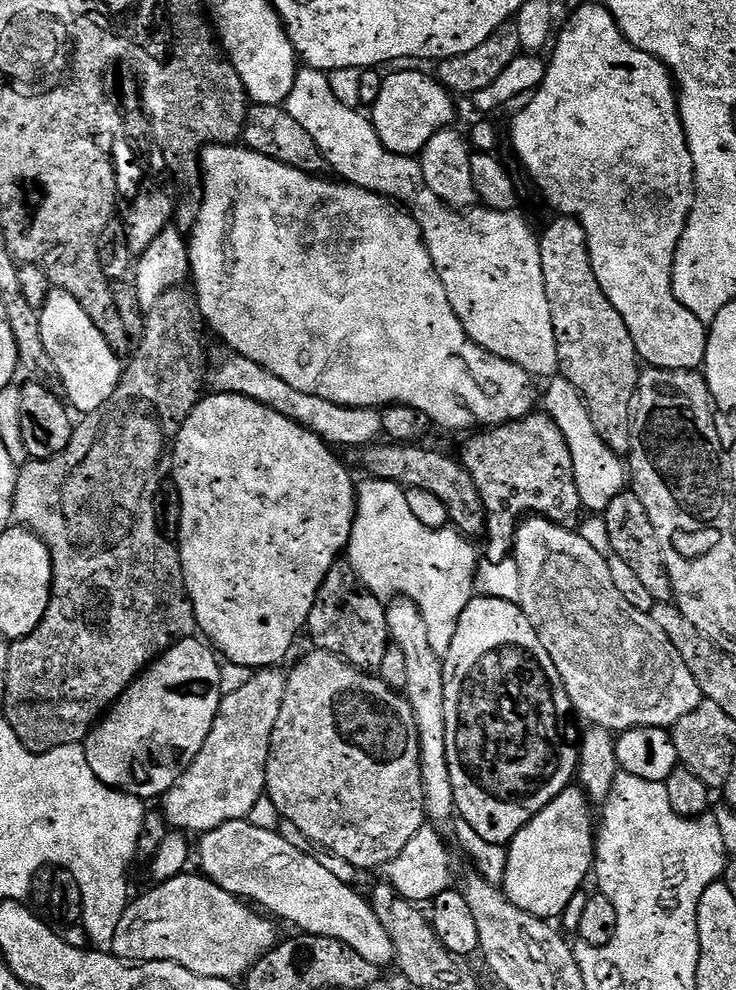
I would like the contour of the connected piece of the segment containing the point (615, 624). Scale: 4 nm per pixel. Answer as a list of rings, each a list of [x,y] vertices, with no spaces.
[[[529,515],[516,529],[514,559],[518,581],[518,603],[524,609],[526,618],[530,618],[530,626],[534,626],[542,646],[546,646],[546,654],[550,654],[554,666],[558,666],[558,674],[566,686],[566,694],[572,699],[573,709],[579,715],[581,712],[589,720],[587,722],[589,725],[606,728],[613,734],[629,732],[632,728],[663,728],[668,730],[673,724],[686,718],[686,714],[690,714],[692,710],[697,708],[702,699],[700,687],[698,682],[694,682],[694,674],[690,674],[686,662],[682,662],[682,654],[678,654],[678,650],[674,650],[674,642],[670,642],[670,638],[666,638],[666,634],[662,634],[658,622],[654,622],[649,613],[634,610],[634,606],[630,606],[630,602],[626,602],[626,598],[622,598],[618,586],[614,586],[614,577],[610,575],[609,557],[603,552],[594,550],[594,546],[590,546],[590,542],[586,542],[586,538],[580,535],[579,531],[558,526],[542,516]]]

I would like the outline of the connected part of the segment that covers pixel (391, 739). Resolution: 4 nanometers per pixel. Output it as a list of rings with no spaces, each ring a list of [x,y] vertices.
[[[312,650],[309,653],[309,656],[302,657],[293,666],[292,672],[287,673],[286,698],[282,698],[282,710],[278,710],[278,722],[274,722],[274,734],[270,738],[270,754],[266,762],[266,795],[273,800],[283,819],[294,822],[307,838],[322,846],[325,851],[350,862],[350,865],[359,870],[383,869],[385,864],[406,850],[407,844],[426,825],[427,810],[420,766],[420,731],[414,722],[412,703],[407,696],[389,688],[379,675],[359,672],[329,652]]]

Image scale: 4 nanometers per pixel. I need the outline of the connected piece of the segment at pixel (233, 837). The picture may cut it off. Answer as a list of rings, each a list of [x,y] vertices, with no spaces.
[[[248,819],[235,820],[203,833],[199,840],[203,875],[222,886],[222,890],[259,906],[265,913],[273,912],[268,913],[273,917],[289,920],[301,928],[301,933],[344,942],[368,962],[386,966],[395,961],[394,942],[382,930],[371,903],[365,897],[363,900],[355,887],[334,878],[314,858],[290,846],[279,831],[259,829]]]

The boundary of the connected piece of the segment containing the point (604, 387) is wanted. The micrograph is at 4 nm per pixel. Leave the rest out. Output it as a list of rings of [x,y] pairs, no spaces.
[[[572,216],[555,217],[556,221],[543,233],[539,233],[542,254],[542,278],[546,278],[546,302],[550,302],[550,318],[554,322],[554,338],[558,346],[558,372],[561,377],[578,390],[588,408],[590,422],[598,430],[598,438],[618,454],[628,454],[632,450],[632,418],[636,402],[636,387],[640,381],[642,361],[636,353],[634,338],[622,322],[622,314],[610,306],[610,298],[602,294],[598,278],[594,278],[594,266],[590,262],[586,230]]]

